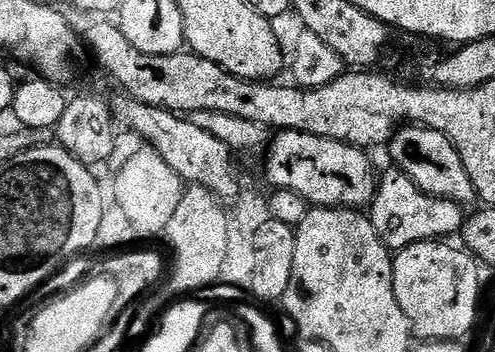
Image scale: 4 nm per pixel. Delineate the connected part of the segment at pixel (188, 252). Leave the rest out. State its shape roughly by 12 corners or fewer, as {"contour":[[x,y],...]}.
{"contour":[[189,185],[164,233],[174,284],[198,290],[222,278],[227,211]]}

